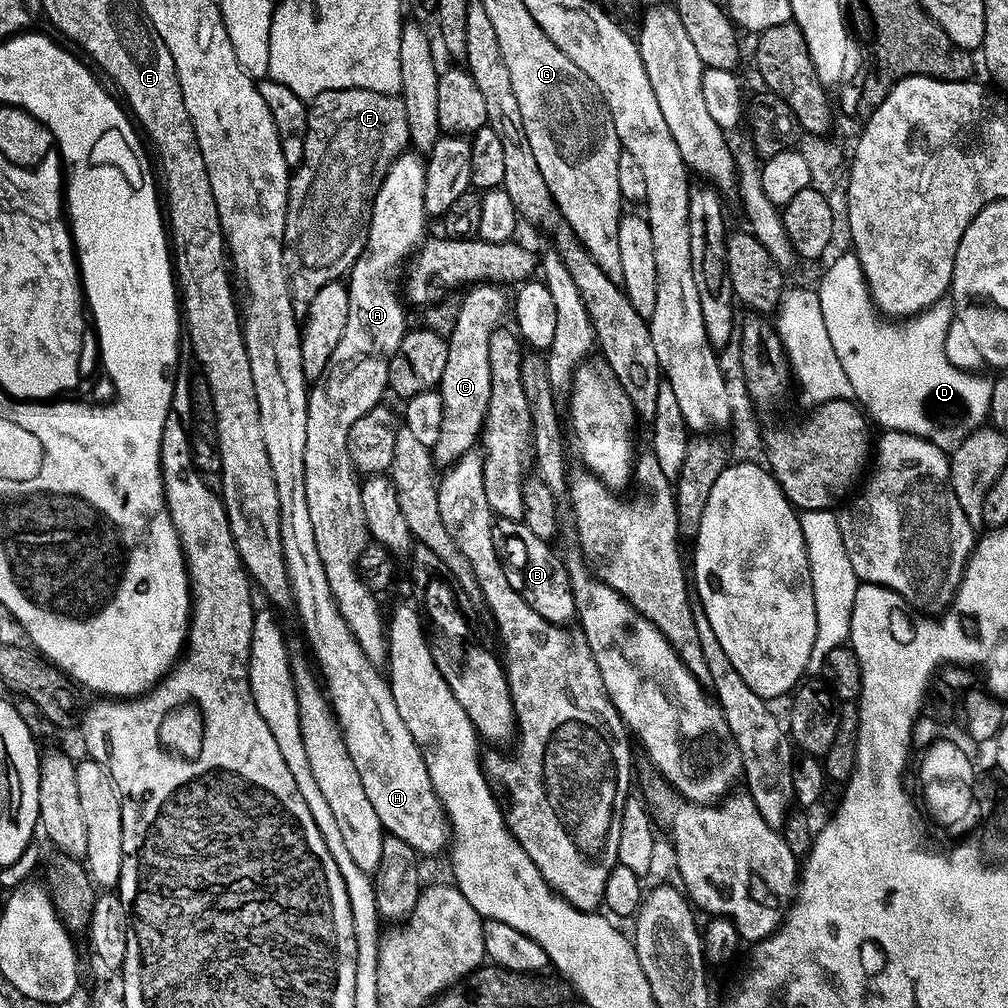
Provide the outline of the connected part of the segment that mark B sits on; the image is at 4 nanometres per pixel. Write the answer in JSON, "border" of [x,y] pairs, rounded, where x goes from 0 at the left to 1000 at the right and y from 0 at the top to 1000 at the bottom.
{"border":[[[493,515],[488,521],[488,533],[492,553],[496,555],[498,565],[502,569],[502,577],[506,577],[512,588],[531,607],[538,609],[542,617],[563,620],[563,615],[571,611],[571,598],[565,581],[563,563],[555,551],[552,553],[548,549],[549,541],[534,534],[534,530],[530,530],[519,516]]]}

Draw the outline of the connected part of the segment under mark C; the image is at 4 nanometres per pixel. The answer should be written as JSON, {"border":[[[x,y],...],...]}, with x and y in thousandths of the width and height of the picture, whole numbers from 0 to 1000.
{"border":[[[477,280],[465,285],[459,291],[460,298],[455,299],[454,320],[450,322],[450,331],[443,334],[444,350],[442,351],[442,367],[438,367],[438,375],[435,388],[440,403],[438,431],[435,438],[427,445],[429,455],[437,462],[447,462],[459,454],[461,450],[473,443],[480,428],[480,416],[486,403],[486,333],[492,325],[501,320],[500,309],[505,309],[506,298],[500,295],[501,287],[488,280]]]}

